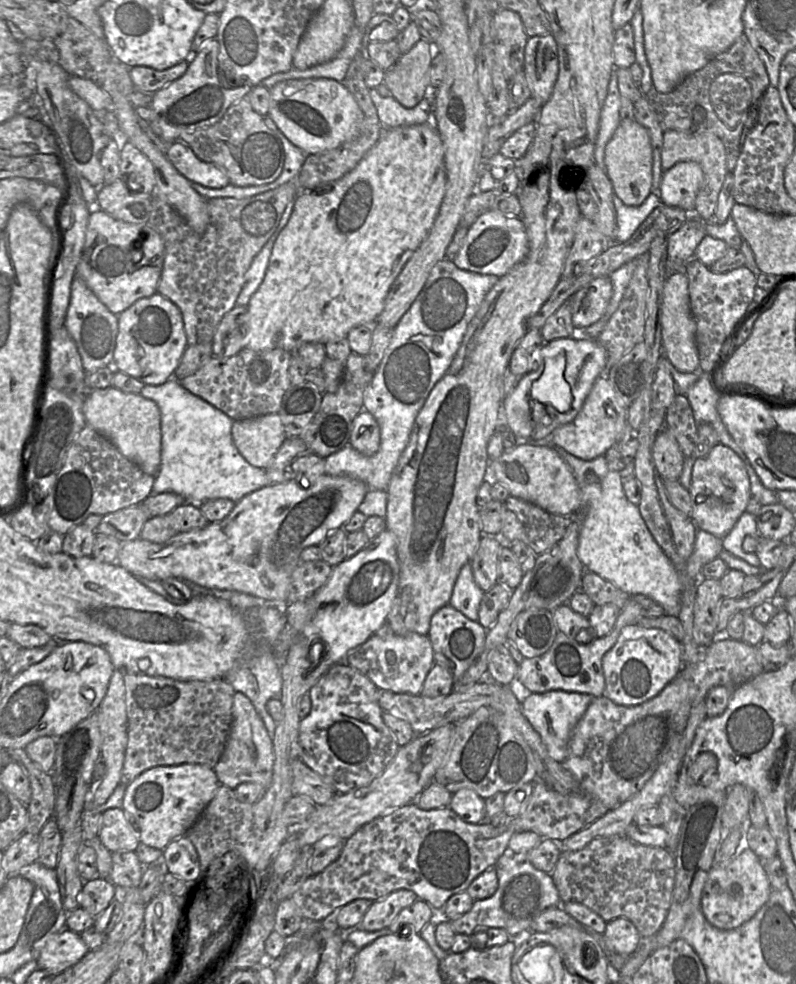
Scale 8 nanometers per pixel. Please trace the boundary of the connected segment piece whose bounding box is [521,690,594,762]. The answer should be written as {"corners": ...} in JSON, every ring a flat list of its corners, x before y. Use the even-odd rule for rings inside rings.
{"corners":[[552,690,543,693,531,693,521,702,523,714,538,732,549,755,554,760,563,762,566,759,571,733,593,698,593,696,585,693]]}

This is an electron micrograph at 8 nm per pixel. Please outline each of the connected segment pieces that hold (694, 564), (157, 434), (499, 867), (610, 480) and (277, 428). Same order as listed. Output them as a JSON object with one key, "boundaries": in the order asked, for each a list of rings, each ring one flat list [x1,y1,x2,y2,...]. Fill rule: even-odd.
{"boundaries":[[[697,529,694,549,686,563,685,572,692,579,701,579,703,566,719,557,723,551,723,538,703,529]],[[114,387,86,390,83,413,88,426,111,441,120,453,135,463,143,472,156,476,161,464,161,415,158,405,141,394,127,393]],[[527,853,503,854,494,866,498,888,489,898,474,900,471,909,450,924,455,934,471,935,478,927,501,928,509,937,522,937,530,932,534,919,550,907,561,906,559,893,550,874,536,869]],[[554,447,570,467,580,489,581,508,573,517,580,516,577,553,585,569,630,595,648,596,663,607,665,615,677,617,681,609,680,575,653,538,639,507,627,499,619,472,608,468,604,456,586,461],[588,471,598,476,596,482,587,483]],[[278,413,236,420,232,425,233,442,252,466,266,469,287,439]]]}

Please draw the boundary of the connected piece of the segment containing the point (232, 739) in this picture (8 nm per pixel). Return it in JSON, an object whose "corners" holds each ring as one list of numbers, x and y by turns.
{"corners":[[236,692,233,702,233,720,225,750,213,768,220,784,236,789,245,782,253,782,263,788,272,782,274,751,272,737,257,713,250,699,241,692]]}

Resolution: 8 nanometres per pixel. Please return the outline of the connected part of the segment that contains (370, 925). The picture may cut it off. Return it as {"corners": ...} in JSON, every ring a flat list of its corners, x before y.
{"corners":[[396,890,385,898,372,902,358,927,369,932,388,928,399,912,417,899,417,895,411,890]]}

